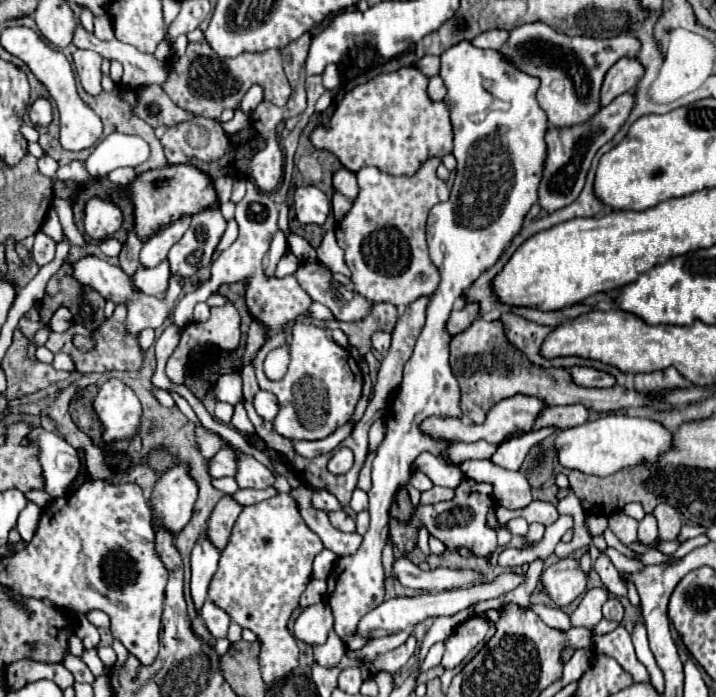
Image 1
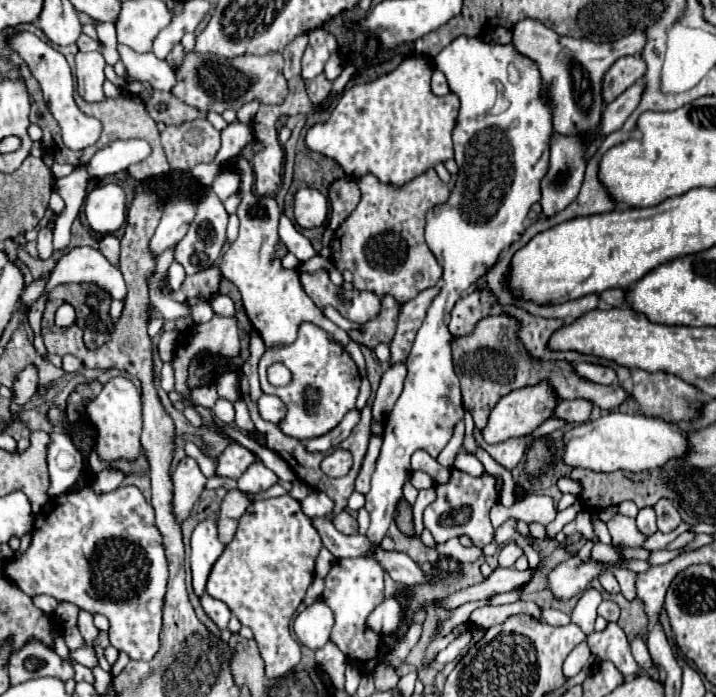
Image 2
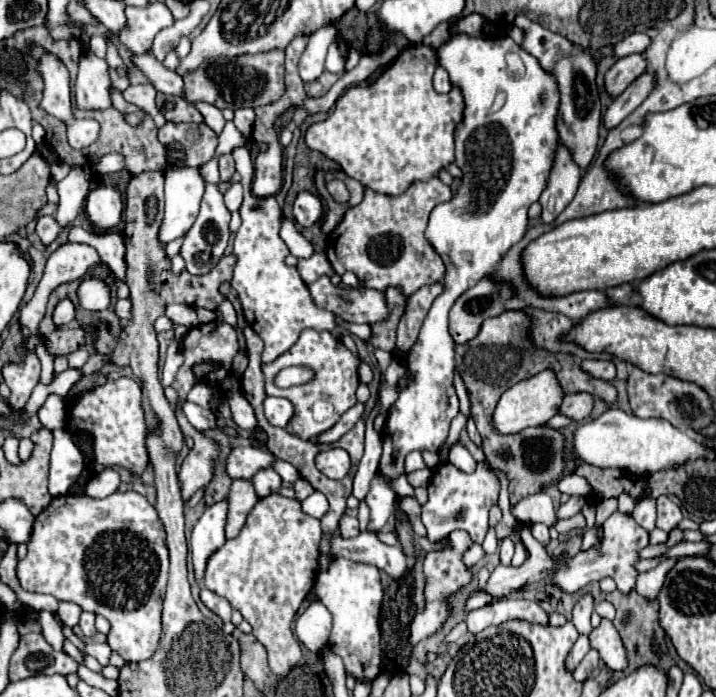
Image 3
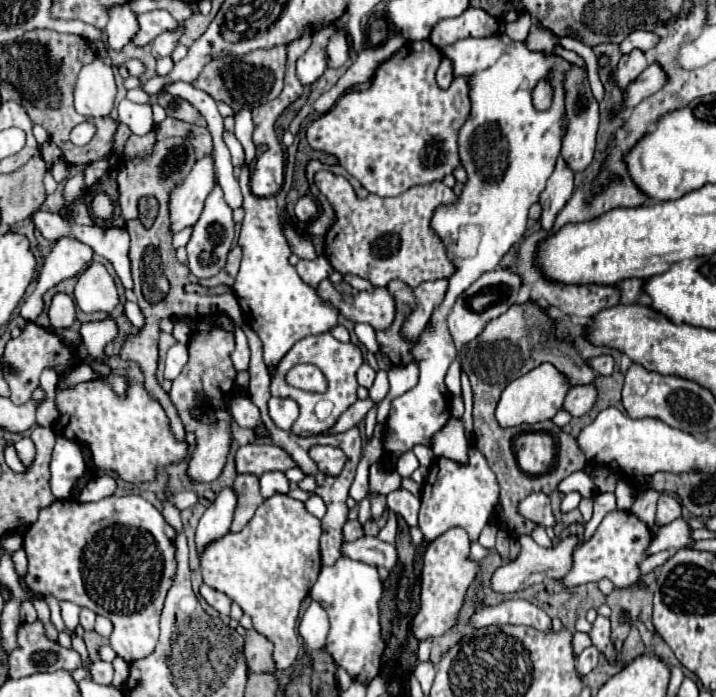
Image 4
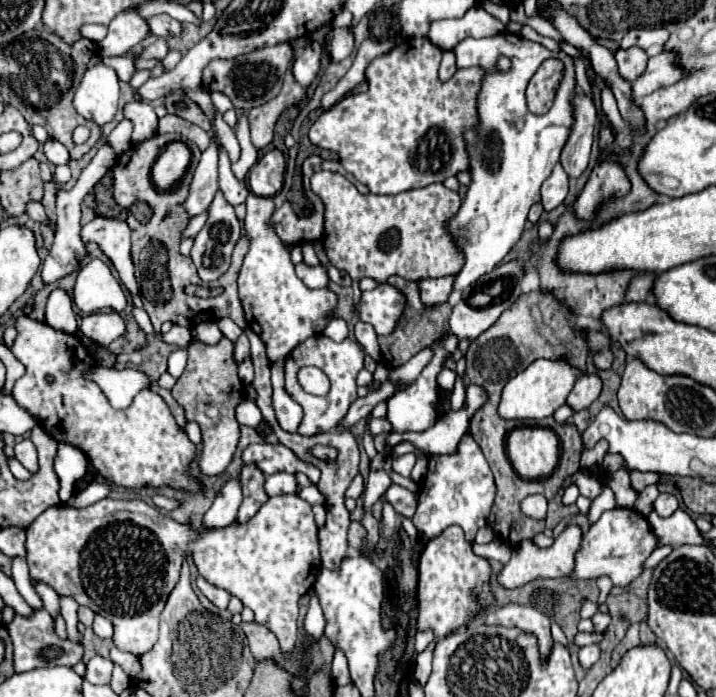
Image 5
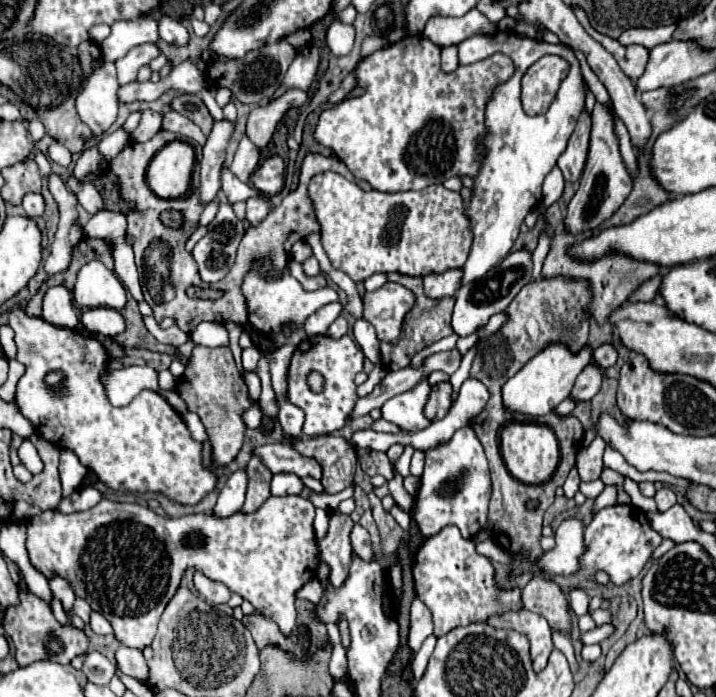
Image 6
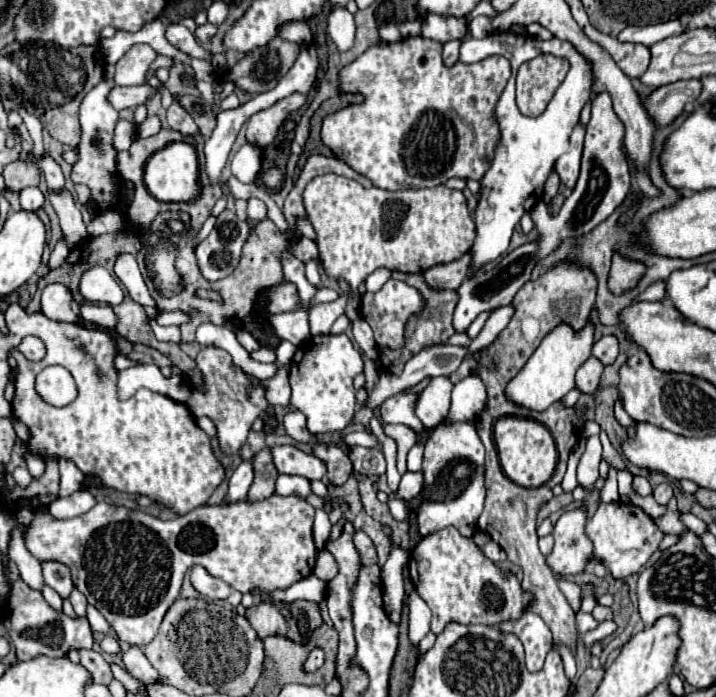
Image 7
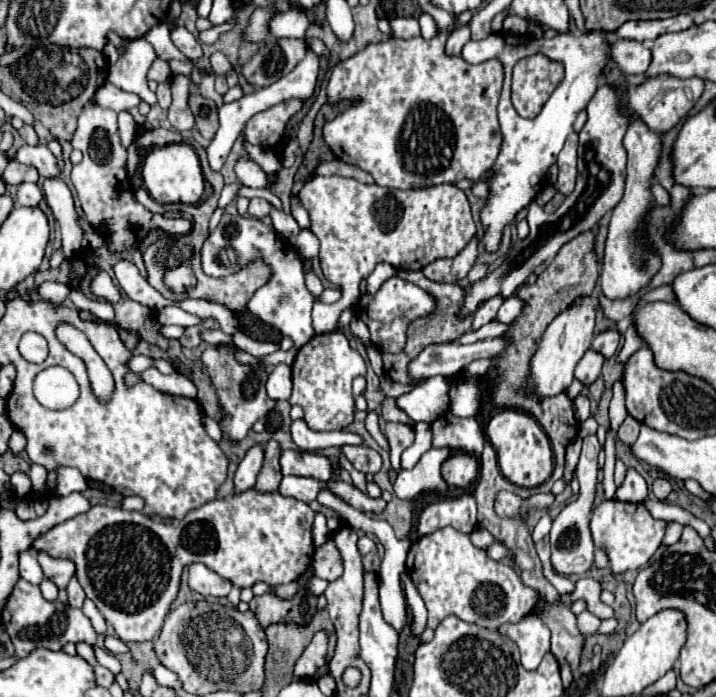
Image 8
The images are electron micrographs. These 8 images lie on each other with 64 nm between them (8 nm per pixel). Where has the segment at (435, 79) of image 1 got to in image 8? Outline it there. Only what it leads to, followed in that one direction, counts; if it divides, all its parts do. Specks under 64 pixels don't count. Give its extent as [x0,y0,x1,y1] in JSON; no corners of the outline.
[446,24,470,54]

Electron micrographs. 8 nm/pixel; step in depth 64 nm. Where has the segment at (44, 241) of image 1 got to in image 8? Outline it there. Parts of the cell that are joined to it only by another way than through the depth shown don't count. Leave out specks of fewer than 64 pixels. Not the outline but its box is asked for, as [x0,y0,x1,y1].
[16,182,42,206]

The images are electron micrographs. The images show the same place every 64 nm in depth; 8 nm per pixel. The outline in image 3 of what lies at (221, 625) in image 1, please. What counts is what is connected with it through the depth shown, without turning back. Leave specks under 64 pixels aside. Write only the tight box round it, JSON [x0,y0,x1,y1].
[200,588,232,622]

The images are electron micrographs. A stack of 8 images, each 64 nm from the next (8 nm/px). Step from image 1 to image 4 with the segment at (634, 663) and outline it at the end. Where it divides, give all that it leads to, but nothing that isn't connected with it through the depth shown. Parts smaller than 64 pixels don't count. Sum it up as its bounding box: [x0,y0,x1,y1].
[590,616,616,662]

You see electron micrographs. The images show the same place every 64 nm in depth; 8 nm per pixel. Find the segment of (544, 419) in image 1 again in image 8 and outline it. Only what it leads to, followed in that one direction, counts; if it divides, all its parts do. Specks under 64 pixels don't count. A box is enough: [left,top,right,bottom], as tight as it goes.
[574,348,604,384]

